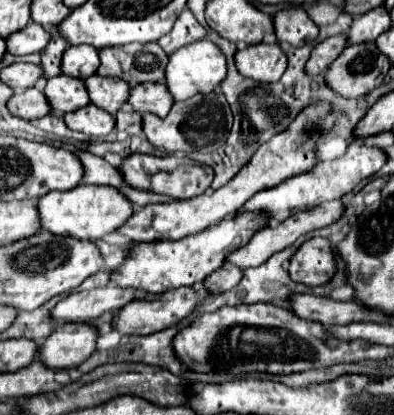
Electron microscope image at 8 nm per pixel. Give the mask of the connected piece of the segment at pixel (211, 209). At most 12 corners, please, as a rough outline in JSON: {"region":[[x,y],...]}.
{"region":[[329,101],[307,105],[213,195],[145,205],[117,231],[183,239],[311,171]]}

